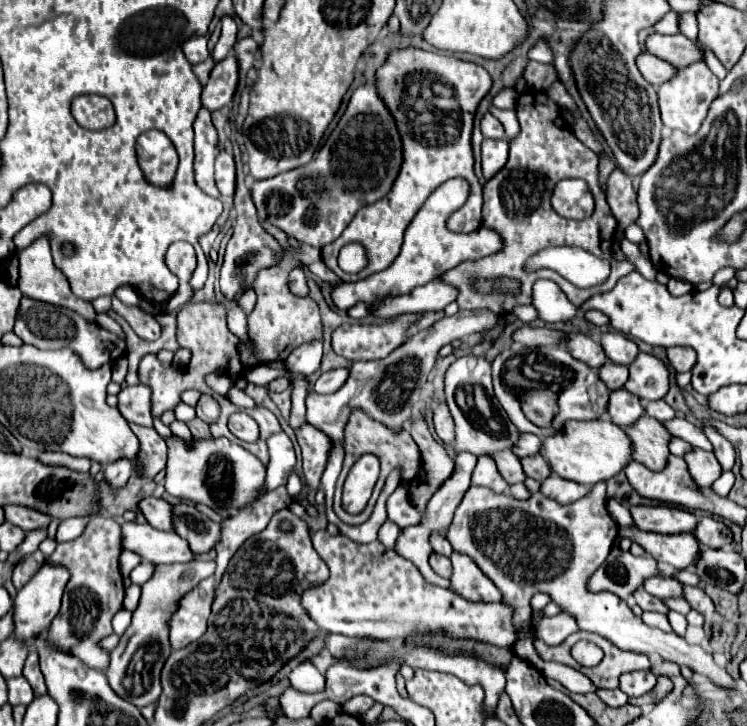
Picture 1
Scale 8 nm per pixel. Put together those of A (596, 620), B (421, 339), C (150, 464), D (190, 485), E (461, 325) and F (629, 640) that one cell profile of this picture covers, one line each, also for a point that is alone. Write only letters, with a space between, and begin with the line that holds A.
A F
B E
C
D

